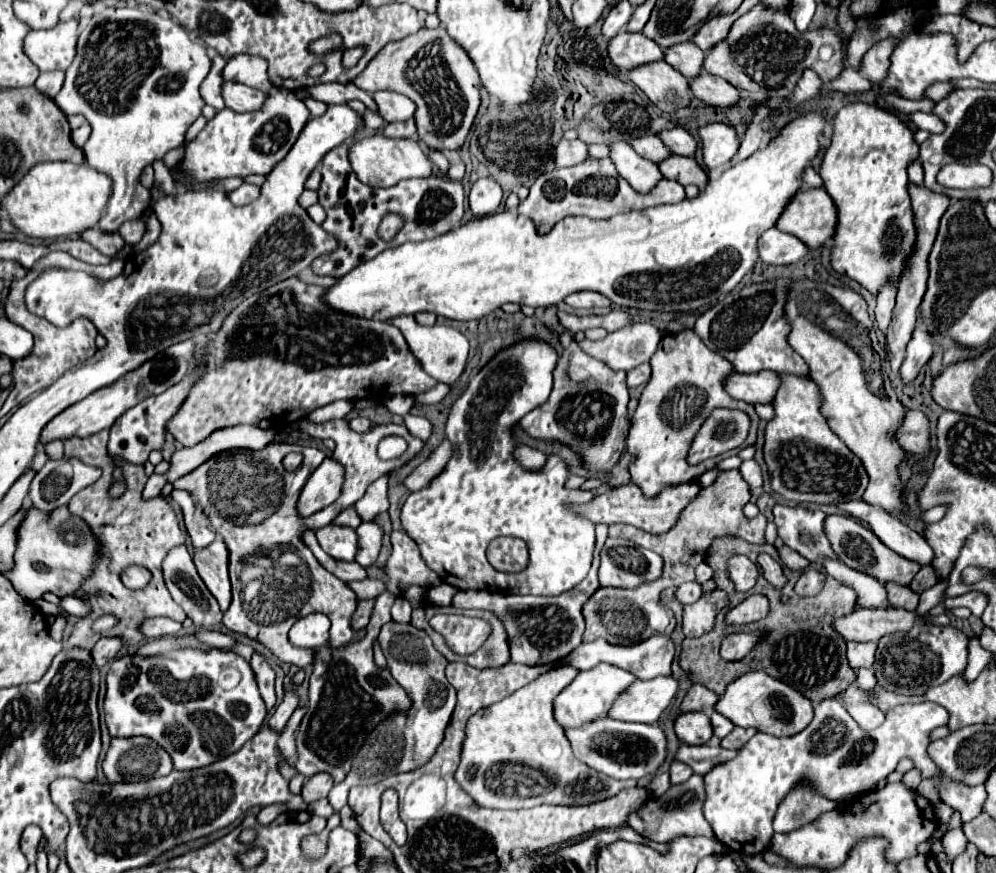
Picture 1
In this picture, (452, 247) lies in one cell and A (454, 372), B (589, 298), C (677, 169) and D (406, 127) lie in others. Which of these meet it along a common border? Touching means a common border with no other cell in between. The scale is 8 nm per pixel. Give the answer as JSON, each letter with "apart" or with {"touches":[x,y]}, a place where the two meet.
{"A":{"touches":[399,314]},"B":{"touches":[591,291]},"C":{"touches":[705,184]},"D":"apart"}

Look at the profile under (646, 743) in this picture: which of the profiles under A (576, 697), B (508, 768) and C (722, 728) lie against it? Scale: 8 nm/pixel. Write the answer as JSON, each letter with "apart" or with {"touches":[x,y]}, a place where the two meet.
{"A":{"touches":[586,723]},"B":{"touches":[588,765]},"C":"apart"}

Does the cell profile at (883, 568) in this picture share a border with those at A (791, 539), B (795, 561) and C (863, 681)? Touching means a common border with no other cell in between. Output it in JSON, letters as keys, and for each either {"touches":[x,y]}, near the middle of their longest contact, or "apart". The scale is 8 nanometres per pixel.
{"A":{"touches":[829,539]},"B":"apart","C":"apart"}

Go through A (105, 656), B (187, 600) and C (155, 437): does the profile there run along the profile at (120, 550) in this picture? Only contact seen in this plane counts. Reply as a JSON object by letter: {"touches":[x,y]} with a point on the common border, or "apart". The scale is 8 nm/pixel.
{"A":{"touches":[117,637]},"B":{"touches":[165,582]},"C":{"touches":[119,456]}}

